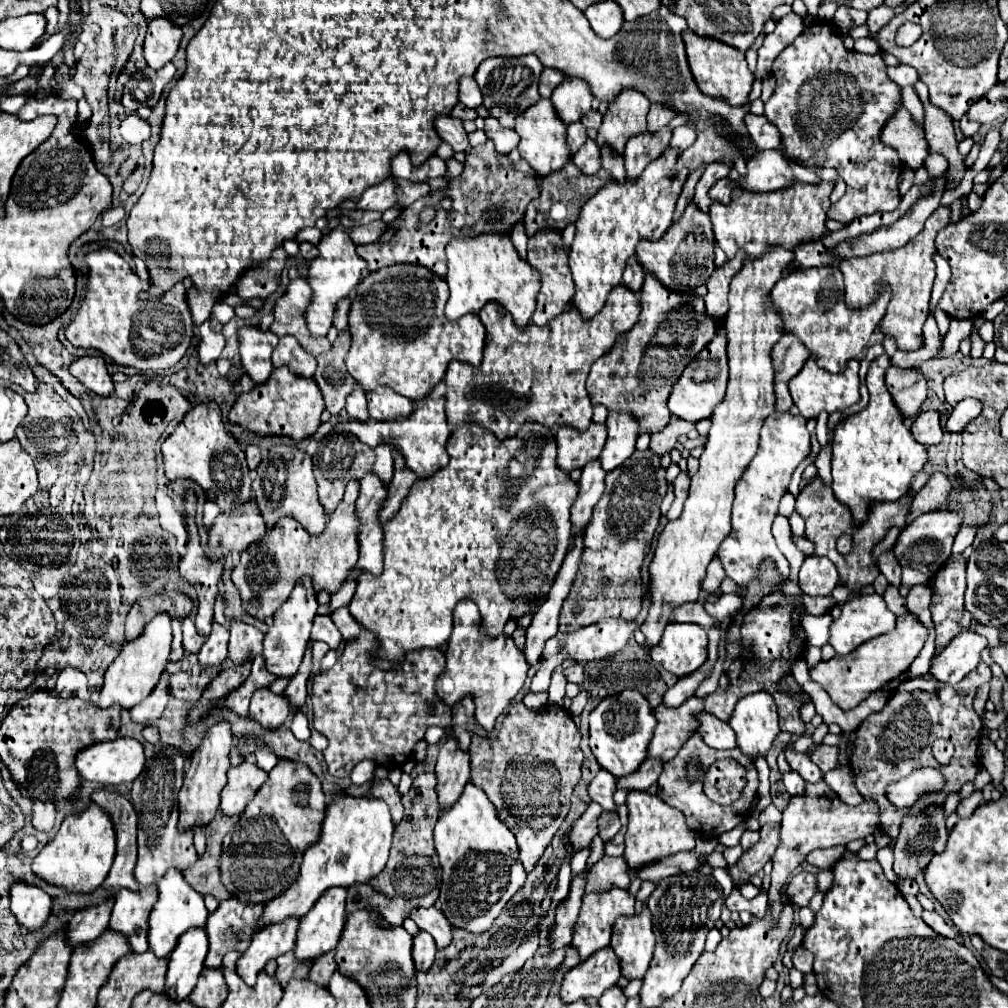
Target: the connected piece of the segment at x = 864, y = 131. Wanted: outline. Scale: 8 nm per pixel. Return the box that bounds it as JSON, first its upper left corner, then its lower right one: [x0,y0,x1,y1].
[765,21,903,223]

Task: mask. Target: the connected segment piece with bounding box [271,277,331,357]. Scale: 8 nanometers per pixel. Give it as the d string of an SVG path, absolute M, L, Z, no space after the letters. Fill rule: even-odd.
M297 277L289 283L289 289L285 295L281 295L275 301L273 307L273 323L271 323L271 331L277 337L283 335L295 335L299 339L299 343L303 343L303 347L307 347L307 351L311 351L311 355L321 355L323 351L329 351L331 343L327 337L313 337L309 327L307 327L307 307L311 303L311 287L305 279Z

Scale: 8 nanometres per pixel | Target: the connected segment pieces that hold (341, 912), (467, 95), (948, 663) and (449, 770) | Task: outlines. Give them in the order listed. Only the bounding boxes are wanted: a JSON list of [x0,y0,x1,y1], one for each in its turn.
[[295,887,345,961],[459,77,481,109],[931,627,987,683],[437,739,471,809]]

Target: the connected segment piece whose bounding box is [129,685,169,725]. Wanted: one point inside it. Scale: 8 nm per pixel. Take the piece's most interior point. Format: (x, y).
(148, 712)

